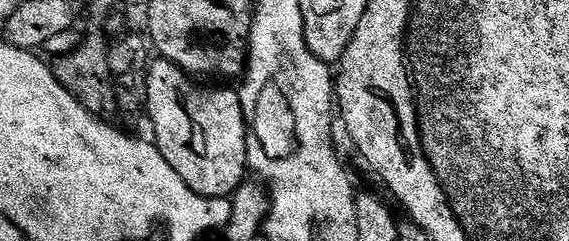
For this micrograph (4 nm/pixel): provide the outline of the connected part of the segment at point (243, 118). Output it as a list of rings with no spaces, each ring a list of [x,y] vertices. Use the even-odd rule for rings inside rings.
[[[158,58],[156,61],[150,62],[149,76],[147,77],[147,97],[145,102],[147,104],[147,112],[149,111],[149,119],[153,122],[153,135],[158,149],[163,153],[163,157],[167,157],[167,161],[171,165],[171,169],[175,169],[175,173],[179,173],[179,177],[183,177],[183,181],[195,193],[206,195],[208,199],[223,199],[232,196],[241,183],[246,182],[247,179],[247,141],[245,136],[247,134],[247,111],[243,106],[243,100],[236,90],[224,91],[221,87],[200,87],[200,82],[194,81],[190,76],[186,75],[184,71],[180,71],[174,63],[169,63],[166,59]]]

